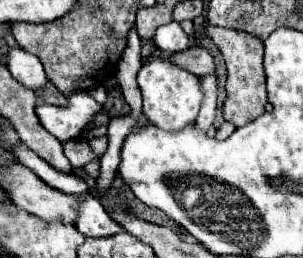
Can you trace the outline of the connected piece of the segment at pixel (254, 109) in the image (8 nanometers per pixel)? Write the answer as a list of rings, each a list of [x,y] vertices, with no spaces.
[[[209,25],[202,31],[197,31],[196,39],[200,39],[204,32],[207,33],[216,48],[222,52],[226,68],[228,68],[228,82],[226,82],[226,102],[224,102],[224,118],[232,122],[236,128],[252,122],[264,112],[264,106],[268,102],[266,98],[266,74],[262,66],[262,42],[252,36],[244,34],[238,30],[228,30],[228,28],[214,28]]]

